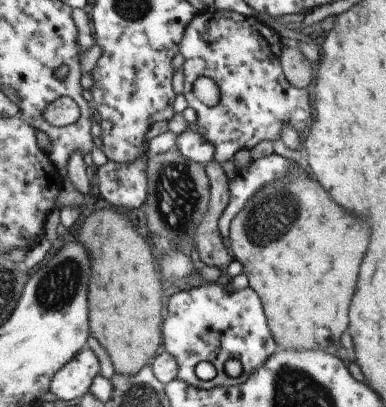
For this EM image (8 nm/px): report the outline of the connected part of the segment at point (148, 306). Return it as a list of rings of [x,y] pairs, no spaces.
[[[103,208],[89,214],[75,232],[77,242],[87,250],[91,258],[91,282],[89,282],[89,330],[91,337],[105,349],[111,359],[115,374],[133,376],[148,365],[160,350],[161,340],[161,280],[153,266],[153,254],[149,244],[137,234],[133,224],[123,212]]]

